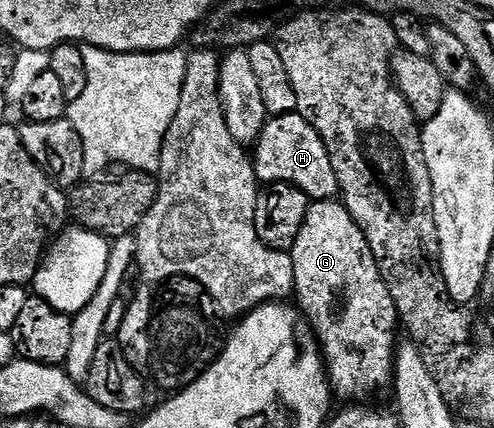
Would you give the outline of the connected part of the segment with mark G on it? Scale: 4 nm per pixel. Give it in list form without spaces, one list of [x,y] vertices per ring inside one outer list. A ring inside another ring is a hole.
[[[338,199],[317,200],[312,203],[307,212],[305,222],[301,226],[301,234],[297,234],[297,242],[291,247],[290,256],[293,262],[293,274],[295,275],[295,286],[293,289],[294,299],[297,301],[297,307],[304,316],[307,317],[307,323],[311,325],[311,331],[315,333],[315,339],[319,341],[321,355],[327,365],[327,378],[331,381],[331,390],[336,397],[339,396],[343,402],[363,402],[366,396],[371,396],[374,392],[379,392],[382,388],[390,389],[395,378],[395,349],[397,339],[395,340],[395,331],[400,331],[401,321],[399,312],[395,309],[393,298],[389,294],[386,282],[381,278],[379,267],[375,261],[375,252],[369,248],[369,242],[366,241],[365,234],[357,226],[357,222],[349,214],[349,210]]]

